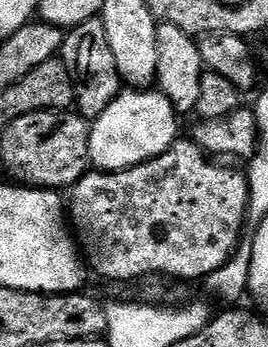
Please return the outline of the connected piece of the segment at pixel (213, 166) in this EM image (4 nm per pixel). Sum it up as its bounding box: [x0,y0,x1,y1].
[67,138,249,281]

